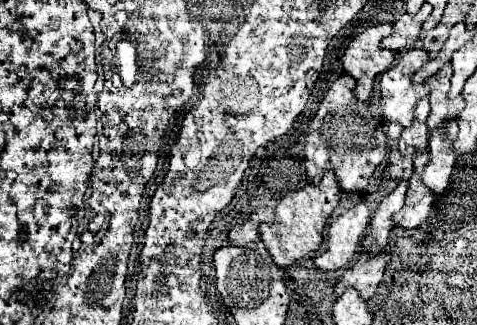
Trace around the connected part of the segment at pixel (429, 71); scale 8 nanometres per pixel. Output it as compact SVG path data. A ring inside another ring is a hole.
M438 55L436 59L428 61L428 63L426 63L426 65L424 65L424 67L422 67L414 77L412 77L412 83L414 83L414 85L422 85L428 77L432 77L434 73L438 73L444 65L446 65L446 63L444 63L444 61L440 59L440 55Z

